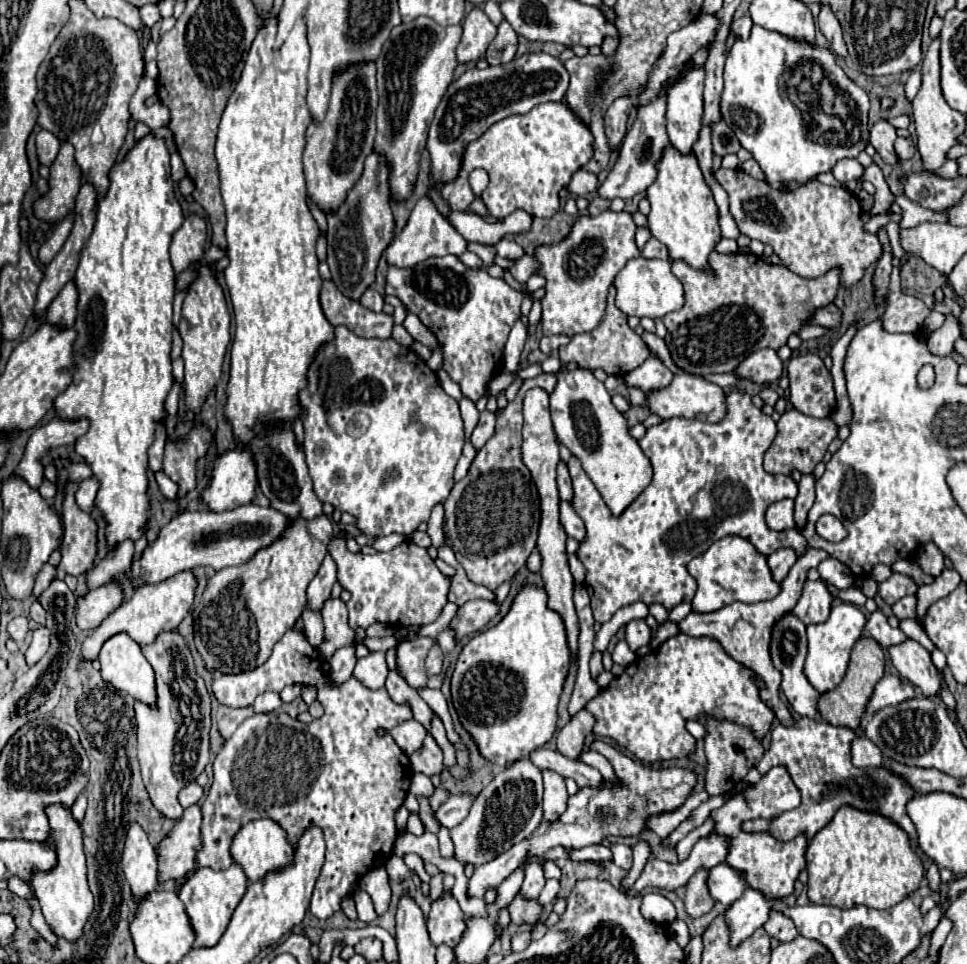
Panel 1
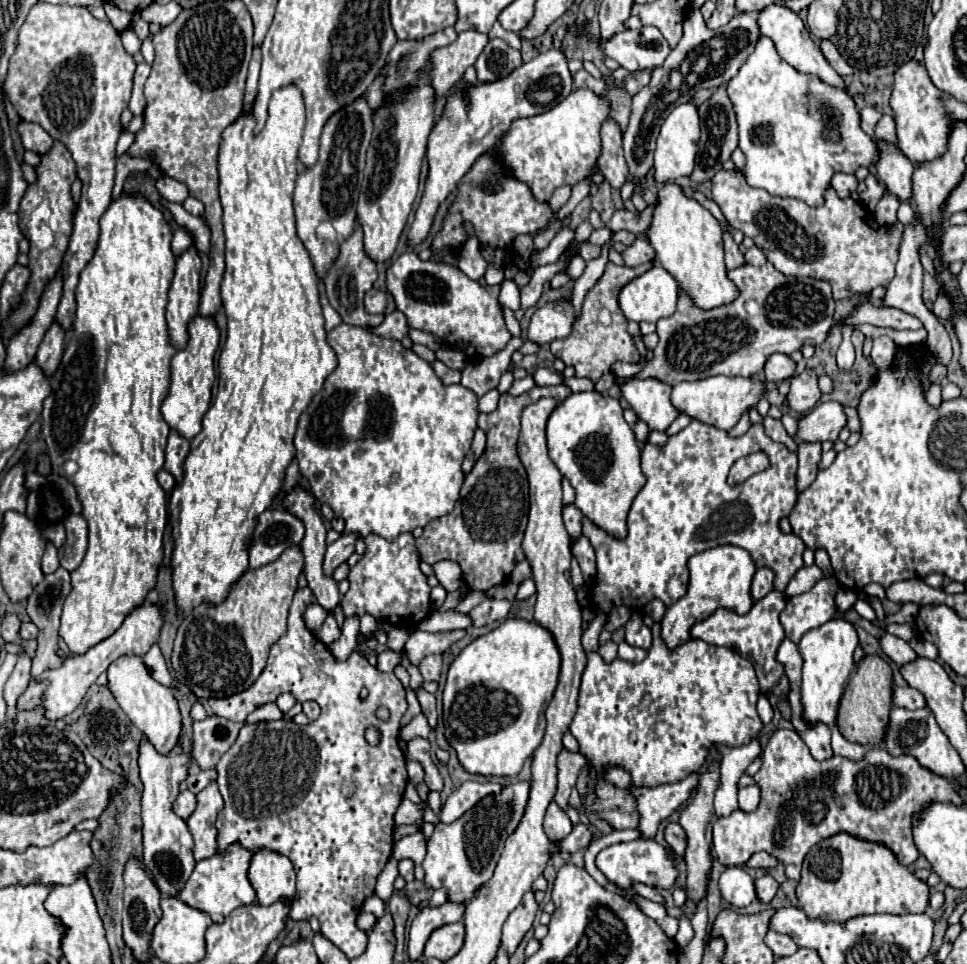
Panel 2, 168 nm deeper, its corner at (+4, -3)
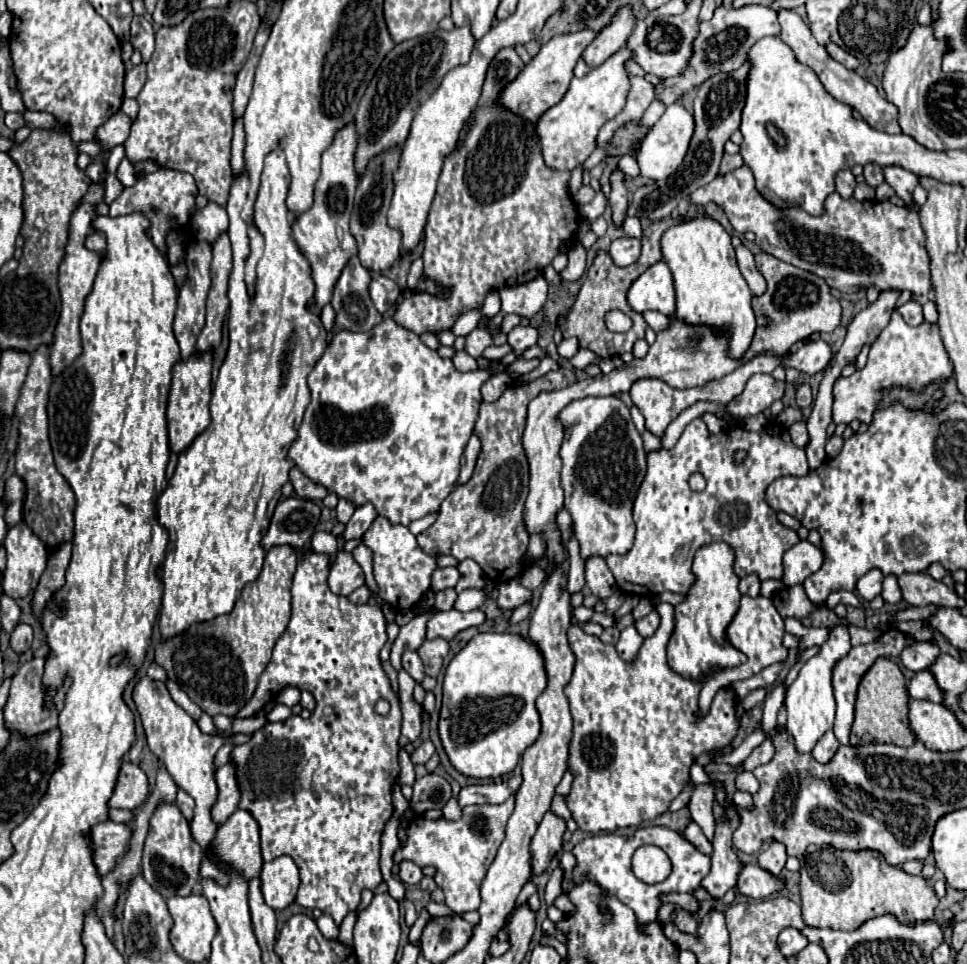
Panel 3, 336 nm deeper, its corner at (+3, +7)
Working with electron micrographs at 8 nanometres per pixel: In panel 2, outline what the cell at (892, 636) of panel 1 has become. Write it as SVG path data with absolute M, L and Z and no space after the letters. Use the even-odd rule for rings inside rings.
M885 634L881 640L881 648L883 652L901 668L901 666L907 666L911 662L915 662L919 656L915 654L915 650L901 638L893 636L893 634Z

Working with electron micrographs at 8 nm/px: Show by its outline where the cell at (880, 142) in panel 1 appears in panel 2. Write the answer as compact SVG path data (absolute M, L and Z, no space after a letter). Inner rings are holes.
M879 144L879 160L875 164L877 176L881 182L885 182L887 190L895 194L899 200L909 200L911 194L911 174L913 164L909 158L899 152L893 144Z

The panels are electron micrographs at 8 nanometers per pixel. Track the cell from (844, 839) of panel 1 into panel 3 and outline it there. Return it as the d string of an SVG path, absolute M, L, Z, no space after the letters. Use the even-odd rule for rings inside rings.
M822 846L814 854L804 854L800 862L802 918L808 926L854 930L868 918L886 912L906 924L934 918L934 908L938 906L934 888L922 876L912 876L902 868L890 866L876 850L836 850L834 846Z

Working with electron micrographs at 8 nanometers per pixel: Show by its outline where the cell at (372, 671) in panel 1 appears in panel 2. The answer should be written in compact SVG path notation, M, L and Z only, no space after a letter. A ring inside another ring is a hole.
M393 650L381 652L379 658L377 658L377 668L381 672L393 672L393 668L399 666L403 658L405 658L405 650L401 650L401 652L393 652Z

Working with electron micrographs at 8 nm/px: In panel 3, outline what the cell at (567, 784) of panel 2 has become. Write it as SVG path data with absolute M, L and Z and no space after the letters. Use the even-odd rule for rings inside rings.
M556 794L556 796L554 796L550 810L552 810L554 814L566 818L566 820L570 818L570 810L568 810L568 806L566 806L566 796L562 796L562 794Z

